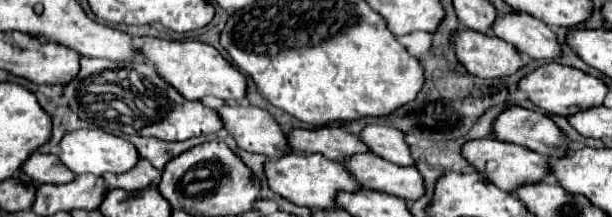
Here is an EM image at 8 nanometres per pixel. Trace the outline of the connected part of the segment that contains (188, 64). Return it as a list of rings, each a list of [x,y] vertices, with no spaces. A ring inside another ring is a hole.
[[[143,38],[143,60],[155,64],[159,74],[187,100],[217,96],[225,102],[241,102],[247,98],[247,78],[233,68],[213,46],[203,42],[169,42],[159,38]]]

